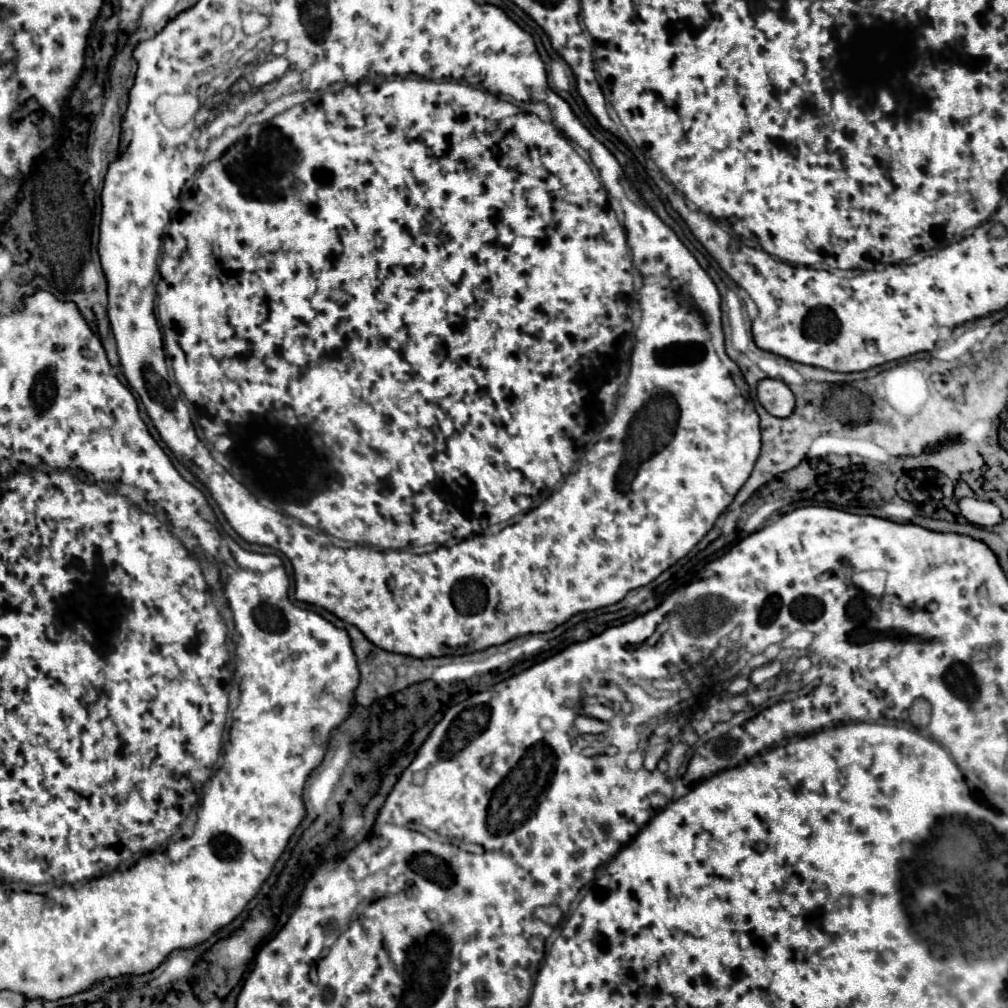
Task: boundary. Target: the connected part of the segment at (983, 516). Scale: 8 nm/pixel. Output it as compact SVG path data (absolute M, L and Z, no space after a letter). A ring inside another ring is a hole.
M961 499L959 501L961 515L971 521L973 525L979 527L995 527L1003 521L1001 509L989 501L979 501L979 499Z

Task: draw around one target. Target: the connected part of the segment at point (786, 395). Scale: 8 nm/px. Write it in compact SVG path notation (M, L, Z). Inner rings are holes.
M763 379L757 387L757 399L773 417L789 417L795 407L795 397L791 389L777 379Z

